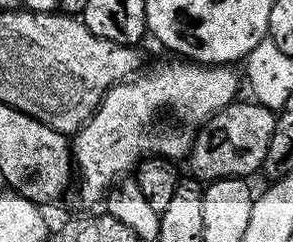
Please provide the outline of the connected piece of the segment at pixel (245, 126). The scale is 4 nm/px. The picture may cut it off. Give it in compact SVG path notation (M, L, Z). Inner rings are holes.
M236 100L219 110L195 135L195 144L189 155L192 175L200 181L208 182L229 177L247 178L255 171L258 173L268 154L276 120L274 111L253 100Z

